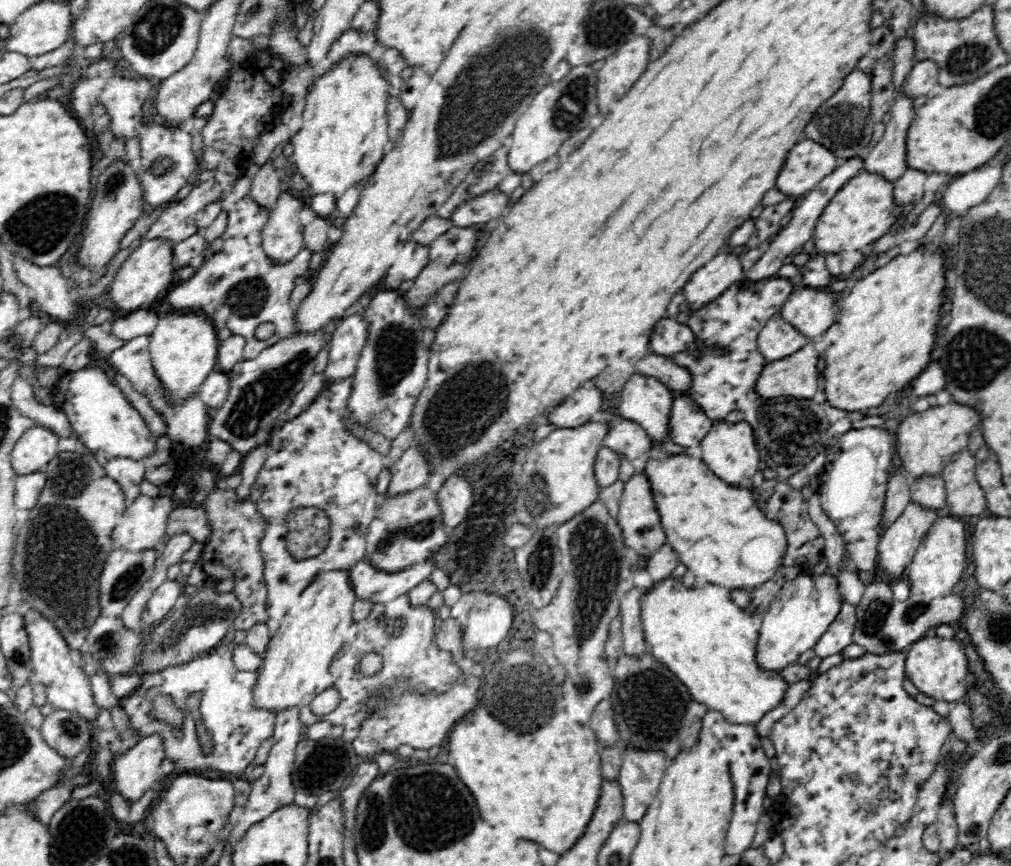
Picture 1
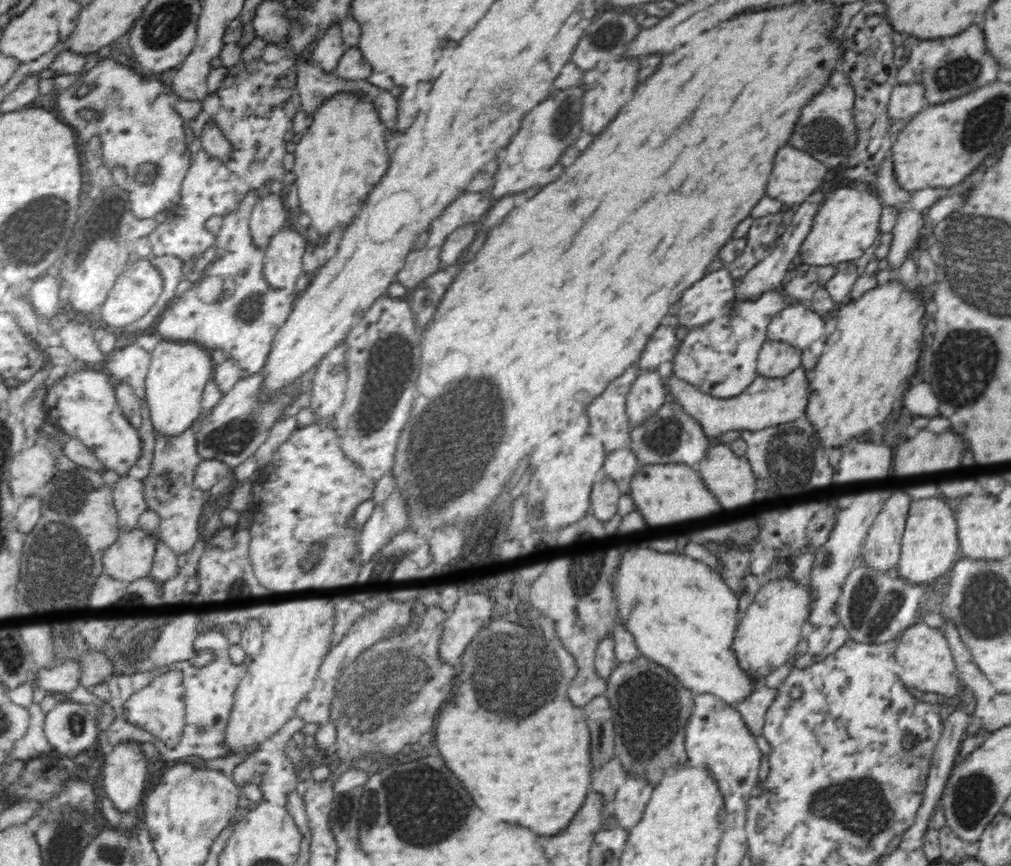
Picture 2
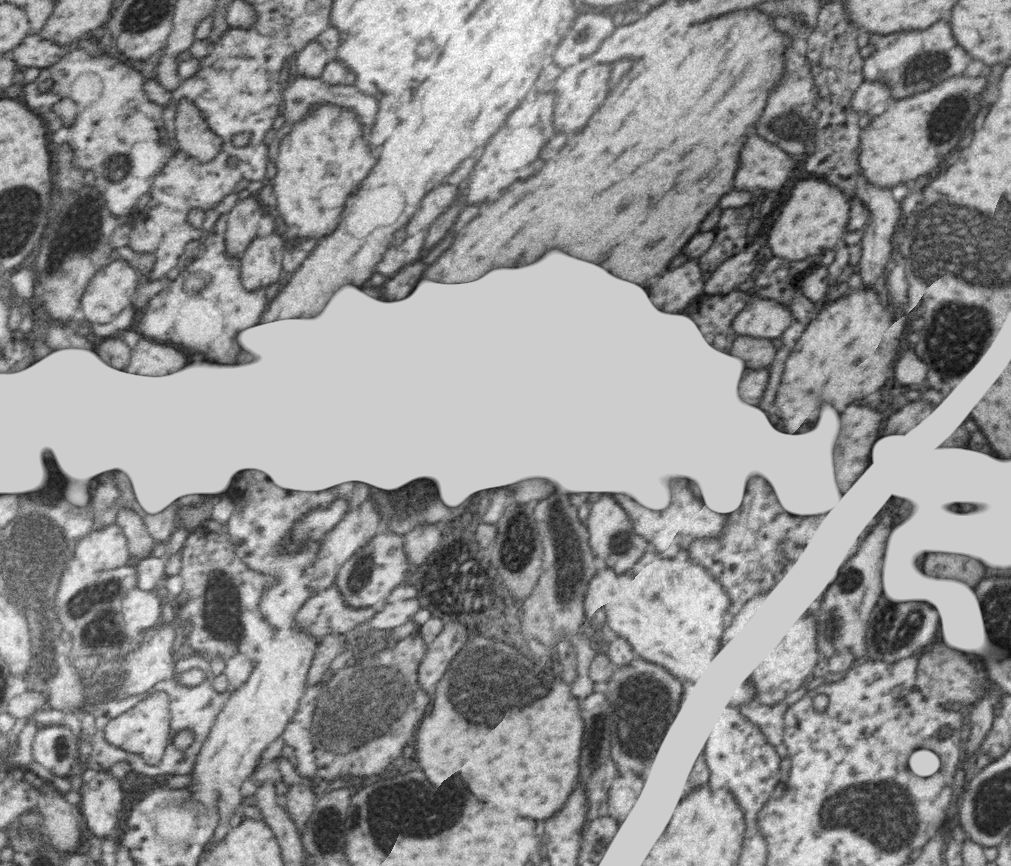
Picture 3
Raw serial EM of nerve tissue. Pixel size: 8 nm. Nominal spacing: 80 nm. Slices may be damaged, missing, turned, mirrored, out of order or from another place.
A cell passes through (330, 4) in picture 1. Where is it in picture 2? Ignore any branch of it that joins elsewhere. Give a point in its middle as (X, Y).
(329, 54)

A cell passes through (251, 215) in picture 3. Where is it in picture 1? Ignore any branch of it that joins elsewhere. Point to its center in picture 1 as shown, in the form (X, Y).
(266, 190)

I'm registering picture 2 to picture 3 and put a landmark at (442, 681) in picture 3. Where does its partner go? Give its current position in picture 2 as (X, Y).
(455, 663)

